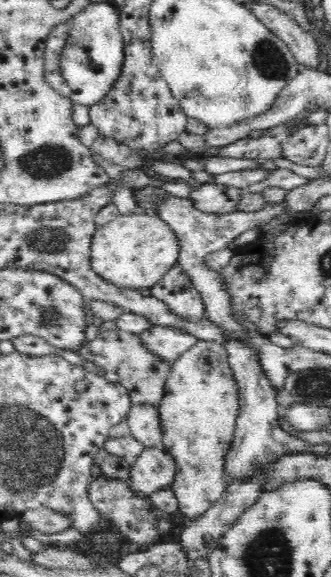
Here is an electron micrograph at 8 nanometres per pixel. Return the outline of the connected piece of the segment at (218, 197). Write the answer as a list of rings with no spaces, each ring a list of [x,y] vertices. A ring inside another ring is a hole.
[[[202,183],[200,187],[192,188],[188,198],[204,212],[232,211],[240,198],[240,190]]]

